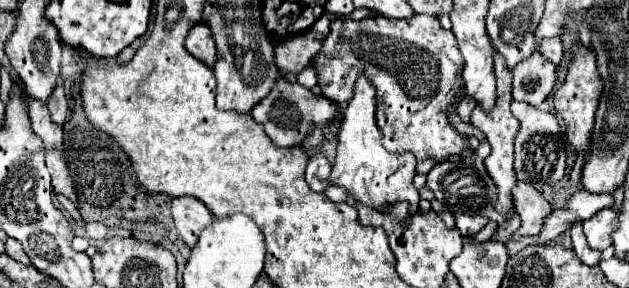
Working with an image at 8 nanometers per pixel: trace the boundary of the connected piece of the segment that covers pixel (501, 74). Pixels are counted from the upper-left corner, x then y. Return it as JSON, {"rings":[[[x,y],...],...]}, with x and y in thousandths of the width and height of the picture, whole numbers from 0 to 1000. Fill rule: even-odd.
{"rings":[[[787,174],[784,194],[787,194],[787,264],[790,264],[787,375],[784,375],[784,389],[765,389],[765,375],[755,368],[755,382],[749,396],[749,431],[755,444],[762,444],[774,472],[774,486],[781,500],[781,535],[774,542],[771,576],[774,576],[777,611],[784,618],[784,632],[793,653],[793,694],[787,708],[787,729],[803,743],[806,757],[812,757],[816,750],[816,729],[812,729],[812,653],[819,646],[819,625],[822,625],[819,618],[819,590],[816,590],[816,479],[819,479],[819,465],[825,451],[825,417],[812,396],[812,375],[809,375],[809,361],[812,361],[812,278],[816,278],[816,257],[806,236],[803,201],[790,174]]]}

